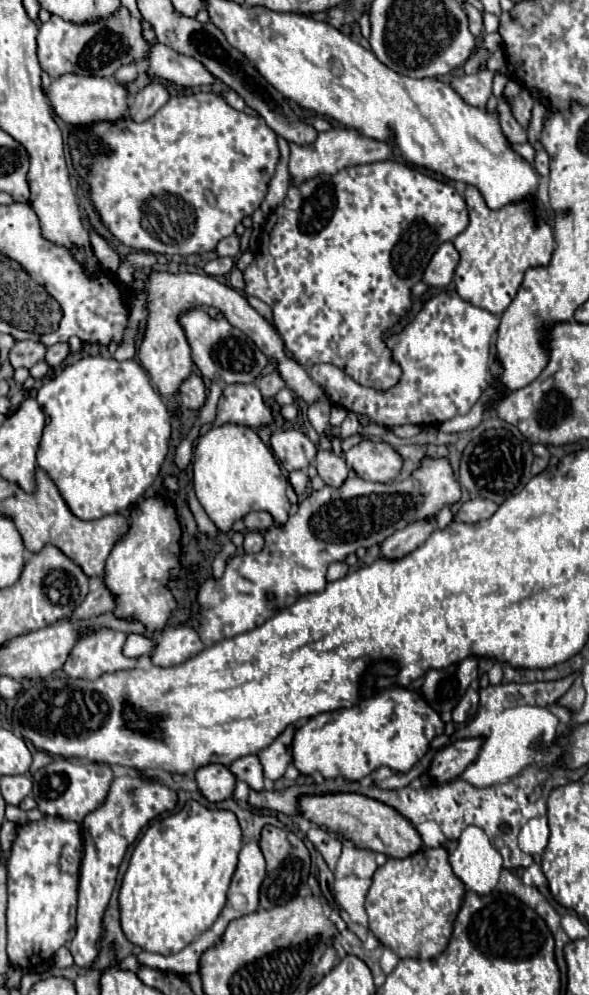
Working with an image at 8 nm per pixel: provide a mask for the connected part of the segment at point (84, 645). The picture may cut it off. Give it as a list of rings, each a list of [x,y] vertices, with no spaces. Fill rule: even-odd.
[[[95,630],[95,634],[83,634],[79,642],[71,648],[63,672],[69,678],[95,680],[103,674],[129,670],[137,660],[123,656],[125,634],[117,630]]]

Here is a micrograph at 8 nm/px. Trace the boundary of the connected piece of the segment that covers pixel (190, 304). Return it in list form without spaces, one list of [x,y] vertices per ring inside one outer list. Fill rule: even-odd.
[[[151,270],[145,280],[145,294],[147,294],[147,326],[145,326],[145,332],[141,338],[141,346],[139,346],[139,360],[141,360],[141,366],[149,372],[153,388],[157,388],[161,392],[161,396],[167,400],[167,406],[171,410],[177,408],[177,390],[179,390],[181,382],[185,378],[189,378],[189,374],[193,370],[189,342],[187,342],[187,336],[183,334],[179,316],[183,312],[189,312],[195,306],[217,308],[231,322],[231,326],[241,328],[261,348],[261,352],[267,358],[277,358],[279,360],[277,370],[283,376],[283,380],[287,382],[287,388],[293,390],[297,396],[301,396],[307,404],[313,404],[315,400],[327,396],[325,390],[311,380],[311,376],[307,374],[307,370],[301,364],[297,364],[295,360],[285,356],[283,340],[279,338],[277,330],[255,308],[251,308],[247,298],[241,292],[237,292],[235,288],[221,284],[217,278],[207,276],[207,274],[193,274],[193,272],[173,274],[173,272]]]

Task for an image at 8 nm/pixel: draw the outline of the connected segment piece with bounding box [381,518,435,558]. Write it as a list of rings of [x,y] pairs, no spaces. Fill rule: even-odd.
[[[425,518],[419,522],[413,522],[411,526],[405,526],[403,530],[397,530],[391,538],[387,538],[381,544],[381,556],[385,558],[401,558],[409,554],[411,550],[419,548],[435,530],[435,520]]]

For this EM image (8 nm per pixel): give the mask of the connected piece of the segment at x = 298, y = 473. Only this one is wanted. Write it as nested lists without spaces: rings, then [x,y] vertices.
[[[293,470],[293,472],[289,474],[289,482],[291,482],[291,486],[293,486],[295,494],[297,494],[297,496],[301,496],[301,494],[307,490],[309,478],[307,478],[307,474],[305,474],[303,470]]]

